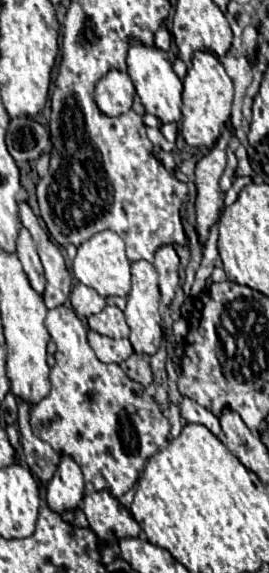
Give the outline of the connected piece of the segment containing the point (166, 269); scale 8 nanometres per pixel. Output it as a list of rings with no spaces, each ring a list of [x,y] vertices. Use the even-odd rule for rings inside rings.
[[[161,246],[155,252],[155,270],[159,274],[159,288],[161,298],[165,304],[169,304],[175,296],[175,290],[179,288],[179,256],[173,246]]]

